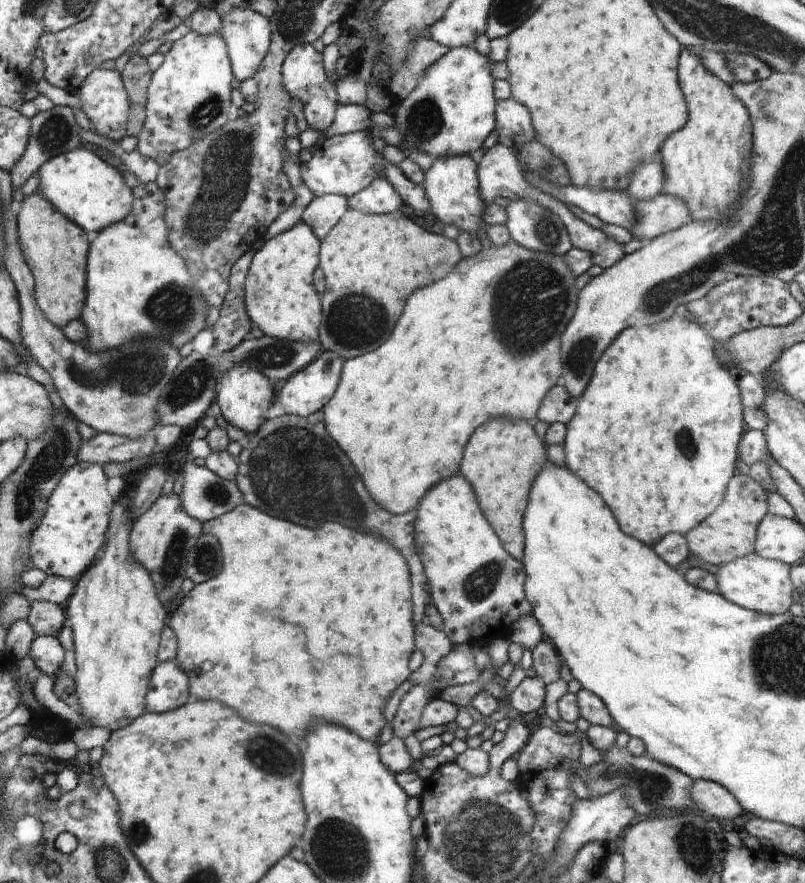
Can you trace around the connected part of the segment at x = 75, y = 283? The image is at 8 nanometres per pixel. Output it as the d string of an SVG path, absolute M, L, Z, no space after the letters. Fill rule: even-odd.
M38 190L24 197L18 212L19 242L35 275L35 298L43 315L58 328L82 318L87 300L88 236Z

